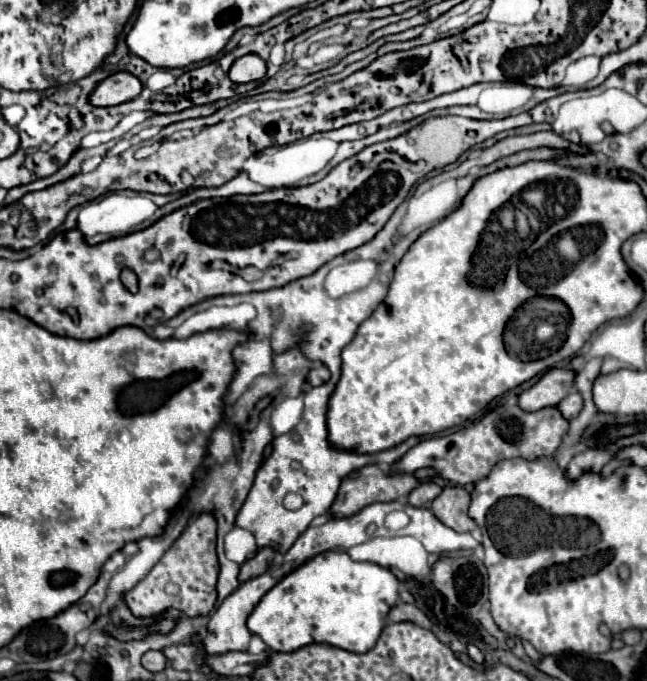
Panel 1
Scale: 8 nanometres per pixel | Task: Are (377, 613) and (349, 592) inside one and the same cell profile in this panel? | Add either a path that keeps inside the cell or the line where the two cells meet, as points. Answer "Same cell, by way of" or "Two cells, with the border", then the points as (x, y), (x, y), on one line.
Same cell, by way of (363, 603)

